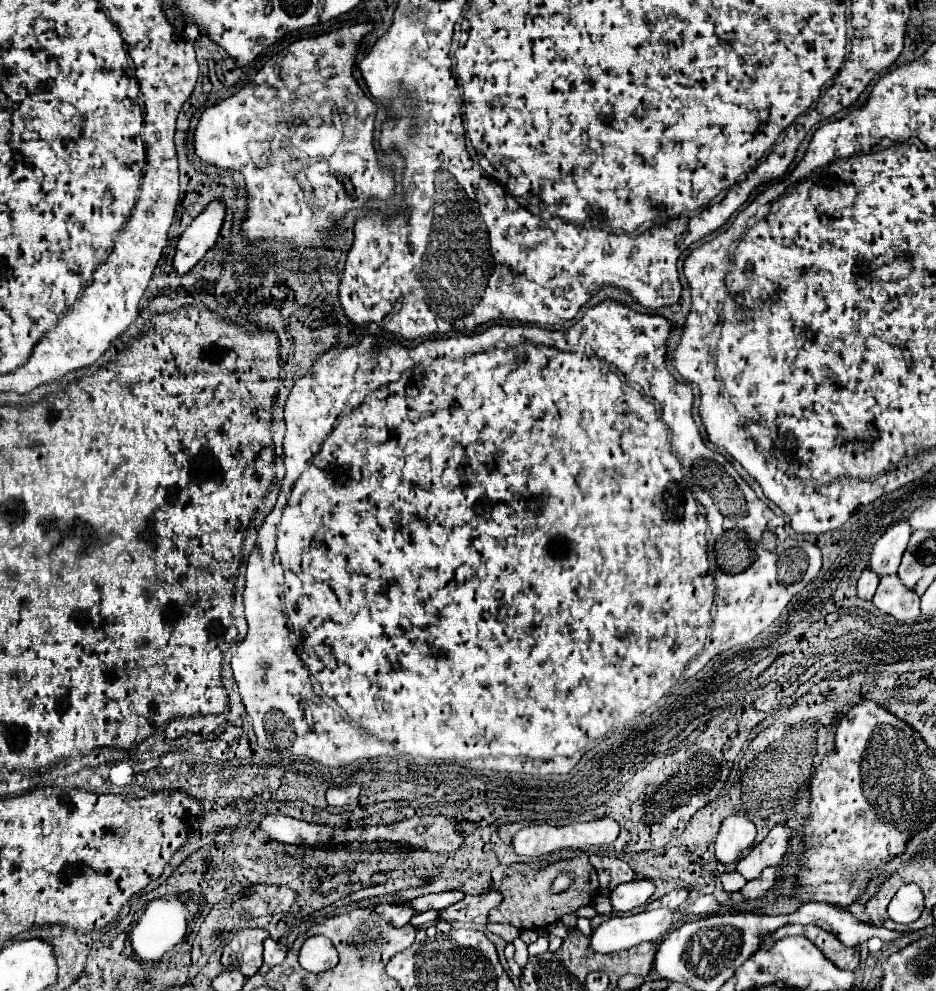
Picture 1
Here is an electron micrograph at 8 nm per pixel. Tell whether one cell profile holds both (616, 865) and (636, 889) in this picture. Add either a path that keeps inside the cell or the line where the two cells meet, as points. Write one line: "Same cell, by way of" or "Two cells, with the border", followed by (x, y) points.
Two cells, with the border (610, 889), (616, 888), (619, 884), (622, 884), (623, 882), (630, 882), (631, 880), (634, 880), (636, 878)

